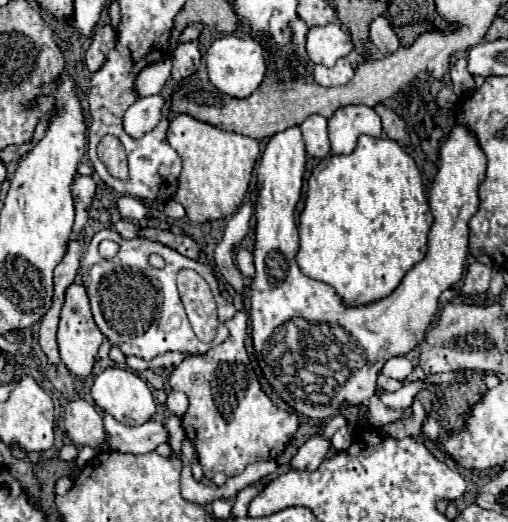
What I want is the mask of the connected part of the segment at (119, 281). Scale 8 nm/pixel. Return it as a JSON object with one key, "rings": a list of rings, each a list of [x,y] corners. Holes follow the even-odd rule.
{"rings":[[[100,230],[82,260],[82,282],[88,290],[90,296],[90,306],[92,306],[92,314],[94,320],[100,328],[100,332],[110,340],[110,344],[118,346],[124,356],[138,356],[142,360],[152,360],[160,354],[166,352],[184,352],[184,354],[204,354],[210,348],[214,348],[216,344],[224,342],[228,338],[228,328],[224,326],[224,320],[232,318],[236,314],[236,308],[230,300],[226,300],[220,290],[218,290],[218,282],[214,278],[214,272],[210,266],[200,264],[196,260],[190,260],[182,254],[178,254],[176,250],[158,244],[158,242],[150,242],[146,238],[132,238],[132,240],[124,240],[116,230]],[[100,240],[112,240],[120,244],[120,252],[112,258],[106,260],[98,254],[98,244]],[[156,252],[164,258],[166,266],[162,270],[154,268],[148,264],[148,256]],[[182,268],[192,268],[196,270],[210,286],[214,300],[218,304],[218,318],[220,318],[220,326],[218,326],[218,334],[210,344],[204,344],[196,338],[186,312],[182,308],[178,290],[176,290],[176,274]]]}

